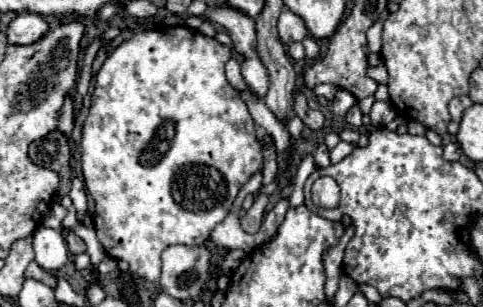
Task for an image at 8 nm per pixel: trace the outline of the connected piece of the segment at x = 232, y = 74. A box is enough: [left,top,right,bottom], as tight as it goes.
[225,58,247,90]

